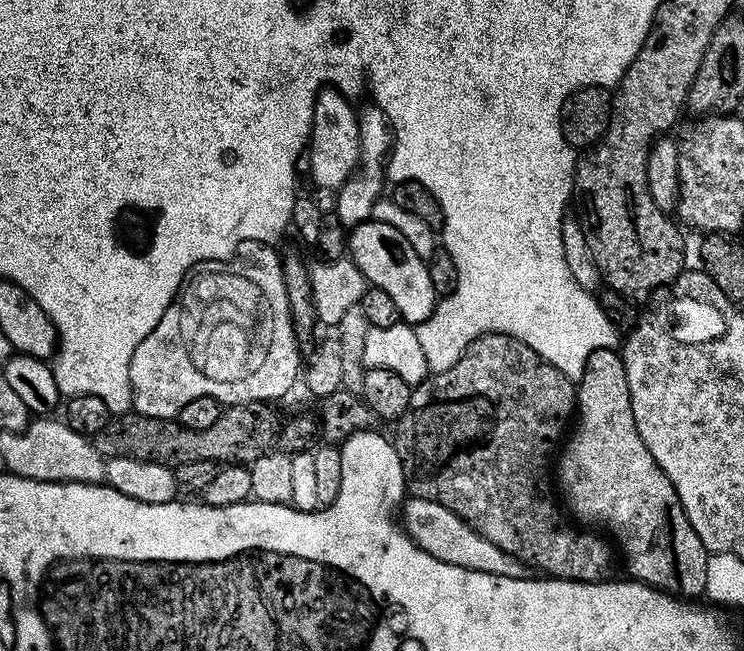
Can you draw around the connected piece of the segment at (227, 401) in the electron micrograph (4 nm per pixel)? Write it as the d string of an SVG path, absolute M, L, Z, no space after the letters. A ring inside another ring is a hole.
M245 240L236 247L235 256L226 260L205 260L203 264L197 264L184 278L180 291L172 300L171 306L162 314L158 326L134 350L134 358L128 367L128 381L132 387L132 408L144 416L150 418L166 418L167 420L179 417L182 406L194 398L209 396L219 400L221 405L231 406L233 404L248 404L252 400L263 400L265 402L276 402L279 396L284 396L295 384L302 372L302 360L300 364L300 352L296 349L298 337L296 328L292 325L290 314L290 302L286 298L286 282L284 281L284 265L281 253L271 244L259 244L253 240Z

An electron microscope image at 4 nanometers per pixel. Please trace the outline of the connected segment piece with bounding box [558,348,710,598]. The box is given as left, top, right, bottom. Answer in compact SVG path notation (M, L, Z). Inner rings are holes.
M616 348L594 350L586 362L583 376L578 381L574 431L567 437L558 456L558 488L559 491L560 488L564 491L563 503L566 508L568 503L567 511L572 511L581 520L581 525L605 528L600 530L620 543L620 548L624 551L624 564L628 567L627 575L631 579L649 584L669 596L704 596L706 566L710 553L706 546L702 546L702 538L694 534L694 526L690 526L690 518L686 518L686 510L682 510L682 502L670 478L666 478L662 466L658 466L654 454L646 450L646 442L642 442L638 434L624 358Z

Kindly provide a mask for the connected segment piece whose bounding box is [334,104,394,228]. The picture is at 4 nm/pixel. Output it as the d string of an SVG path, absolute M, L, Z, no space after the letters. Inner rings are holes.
M366 104L357 111L359 118L359 154L360 167L352 177L337 189L336 208L334 215L345 228L353 228L371 219L372 206L381 199L382 188L386 186L387 160L394 147L392 127L385 116L385 112L378 106Z

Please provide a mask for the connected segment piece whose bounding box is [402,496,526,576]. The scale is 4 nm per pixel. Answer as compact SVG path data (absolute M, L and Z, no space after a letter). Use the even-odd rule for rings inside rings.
M417 496L405 499L402 505L402 527L417 546L426 550L426 554L438 558L438 562L450 562L466 570L478 570L499 576L525 575L525 565L513 556L507 556L501 548L494 546L494 542L486 542L486 538L482 538L482 534L478 534L467 522L458 518L454 510L446 510L446 506L433 500Z

